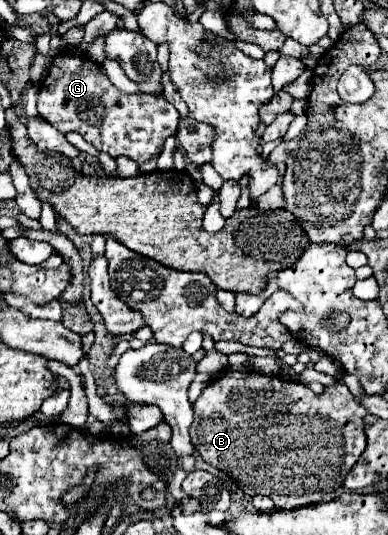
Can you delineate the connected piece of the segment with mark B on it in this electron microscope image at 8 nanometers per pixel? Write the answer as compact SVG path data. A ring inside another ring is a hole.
M253 370L225 372L221 378L211 380L211 384L201 392L193 404L193 412L189 434L199 456L207 464L227 472L243 494L275 494L275 504L283 510L317 504L325 494L339 490L367 446L363 418L369 410L355 402L341 380L333 386L325 386L325 392L315 394L299 382L283 384L277 376L261 376Z

